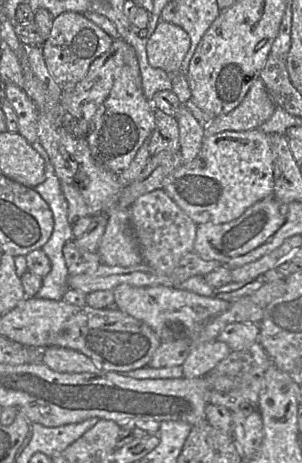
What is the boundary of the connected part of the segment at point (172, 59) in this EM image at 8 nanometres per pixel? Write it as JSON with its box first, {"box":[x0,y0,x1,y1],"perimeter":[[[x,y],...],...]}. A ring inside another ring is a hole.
{"box":[146,20,190,75],"perimeter":[[[160,20],[146,44],[148,62],[169,75],[176,74],[189,47],[190,37],[184,29]]]}

